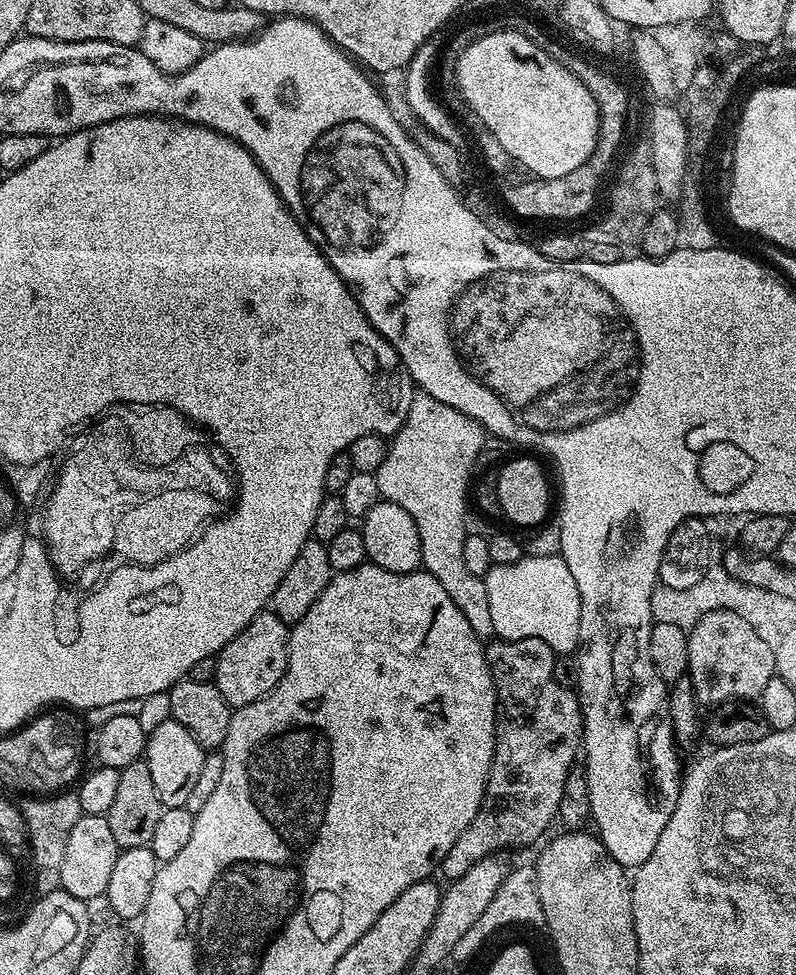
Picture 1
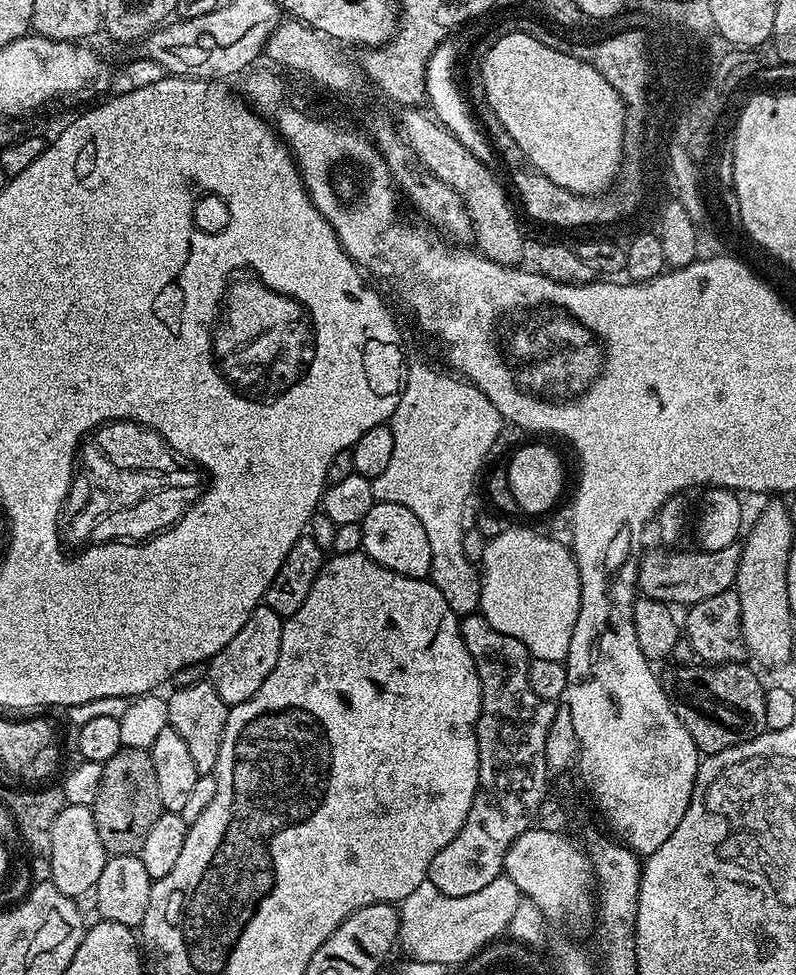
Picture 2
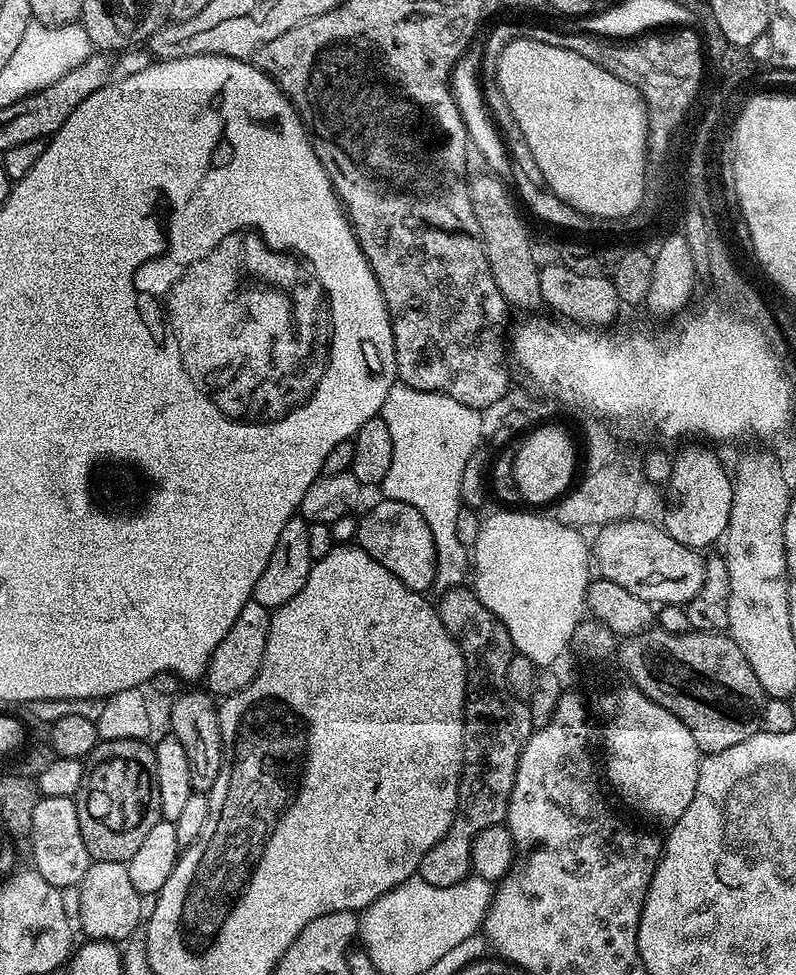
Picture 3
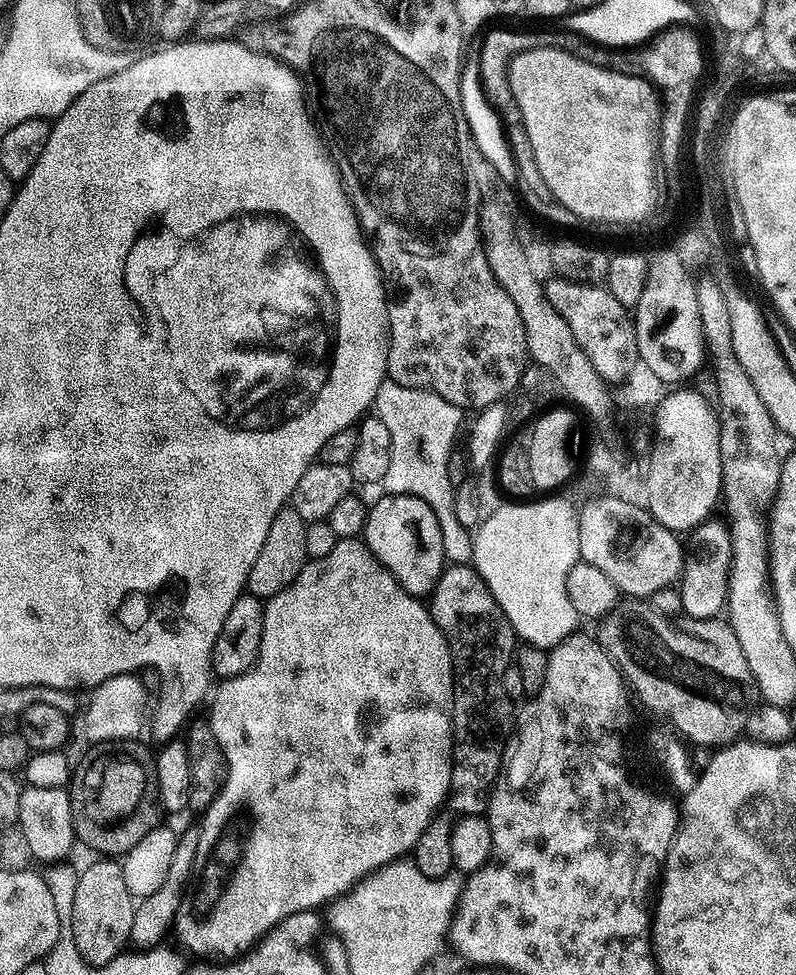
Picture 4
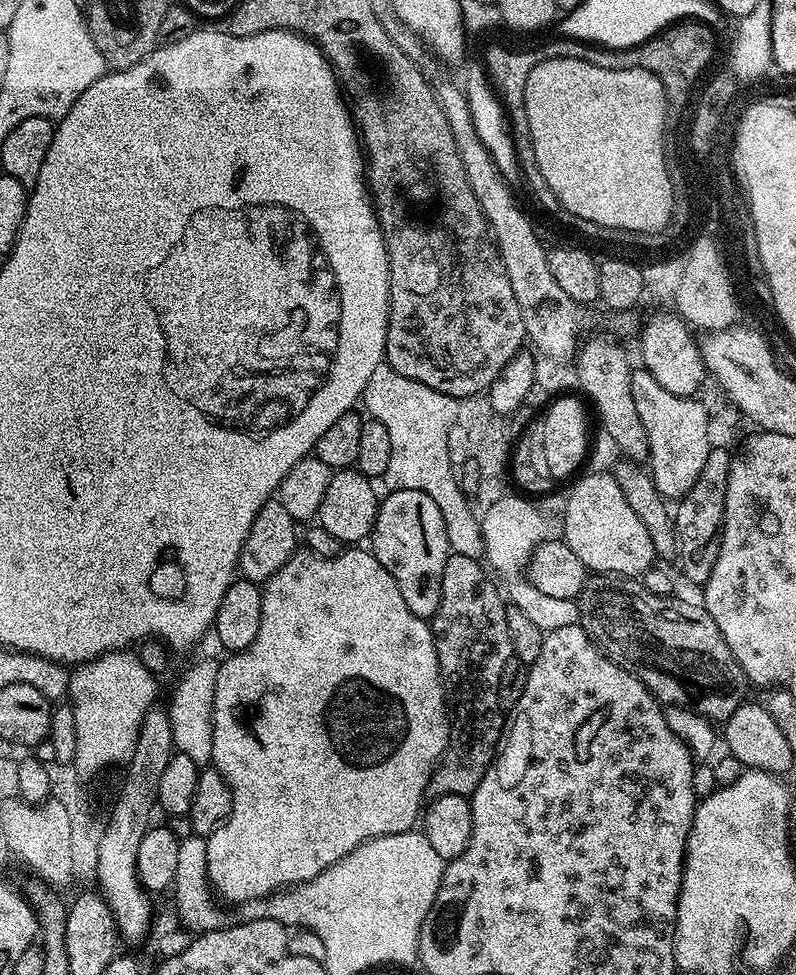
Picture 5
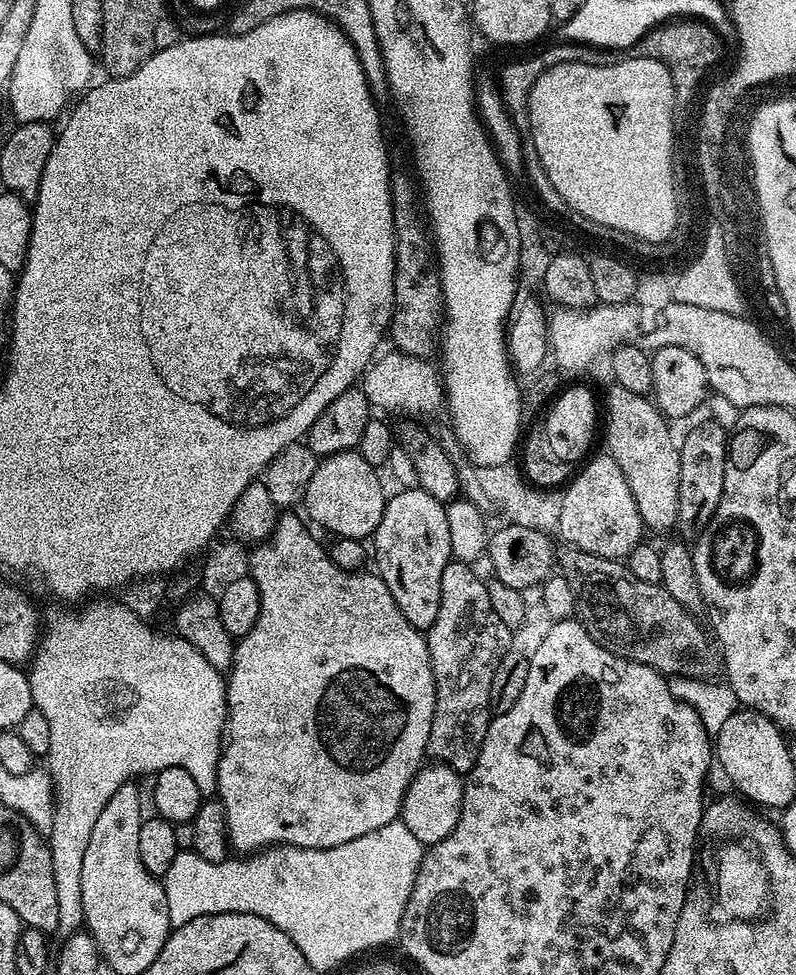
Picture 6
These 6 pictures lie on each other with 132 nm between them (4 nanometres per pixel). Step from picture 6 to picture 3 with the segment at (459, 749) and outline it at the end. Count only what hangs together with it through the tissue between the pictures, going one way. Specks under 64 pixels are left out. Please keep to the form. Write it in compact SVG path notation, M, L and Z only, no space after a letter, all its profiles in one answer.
M461 586L449 588L444 596L435 605L436 612L440 616L442 626L454 638L454 642L460 648L464 659L464 665L468 671L468 681L464 691L464 773L460 775L460 807L459 819L464 820L473 833L486 830L495 824L504 824L508 818L508 803L512 787L516 781L516 767L520 762L520 756L532 737L534 725L532 722L532 709L525 701L516 699L508 690L506 682L506 666L510 666L510 658L514 654L512 639L502 626L502 622L476 597L471 587Z

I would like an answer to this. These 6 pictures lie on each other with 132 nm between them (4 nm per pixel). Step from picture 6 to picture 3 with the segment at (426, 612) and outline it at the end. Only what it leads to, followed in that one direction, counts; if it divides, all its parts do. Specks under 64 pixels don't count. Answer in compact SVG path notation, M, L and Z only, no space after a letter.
M380 498L380 501L363 517L359 517L355 539L359 547L370 554L394 578L398 578L411 592L427 593L436 583L436 551L434 550L434 534L430 534L430 526L426 526L426 518L401 500Z

